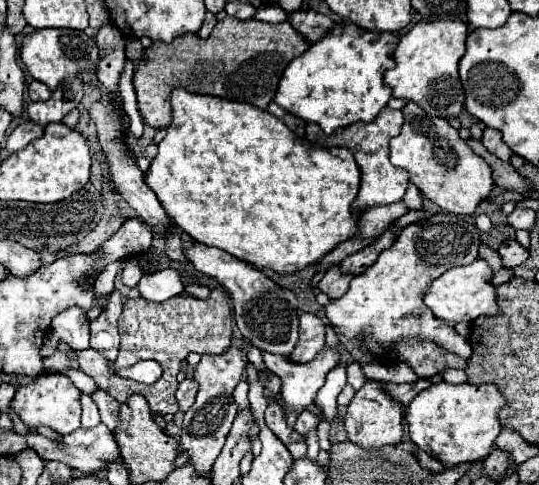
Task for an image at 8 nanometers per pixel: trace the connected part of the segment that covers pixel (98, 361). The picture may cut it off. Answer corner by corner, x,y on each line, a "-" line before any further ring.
212,291
208,299
196,299
192,295
178,295
162,303
152,303
142,297
128,299
124,303
124,311
118,321
120,331
120,353
116,357
116,367
132,367
140,359
154,359
162,365
164,373
162,377
152,385
140,385
140,383
124,383
124,377
114,373
114,369
108,367
108,361
98,355
94,349
78,351
80,369
88,373
100,389
104,389
108,395
124,403
130,395
144,395
152,415
160,413
176,413
176,375
180,371
180,363
188,357
188,353
222,353
230,345
232,339
232,309
230,303
226,303
226,295
222,291

